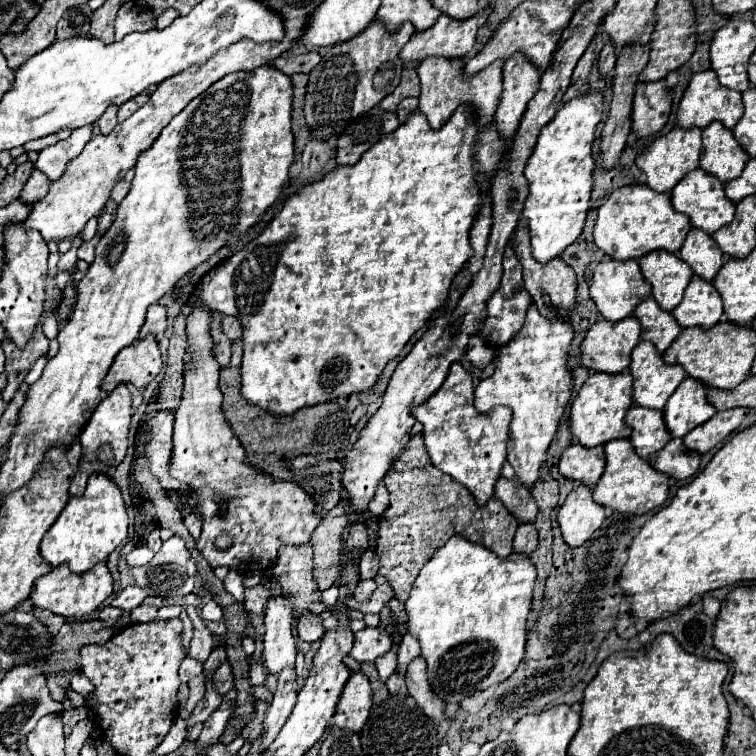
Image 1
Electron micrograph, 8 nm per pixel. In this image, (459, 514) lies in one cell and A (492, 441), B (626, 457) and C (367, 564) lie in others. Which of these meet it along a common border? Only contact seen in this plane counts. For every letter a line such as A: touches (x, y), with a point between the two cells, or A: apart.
A: touches (451, 477)
B: apart
C: touches (378, 559)

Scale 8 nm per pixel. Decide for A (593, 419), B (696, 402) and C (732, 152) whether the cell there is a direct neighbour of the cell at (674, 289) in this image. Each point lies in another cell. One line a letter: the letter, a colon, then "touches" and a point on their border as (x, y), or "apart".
A: apart
B: apart
C: apart

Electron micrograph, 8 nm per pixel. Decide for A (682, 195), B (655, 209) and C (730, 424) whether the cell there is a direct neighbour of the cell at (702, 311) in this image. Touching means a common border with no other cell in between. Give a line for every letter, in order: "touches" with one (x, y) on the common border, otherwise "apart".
A: apart
B: apart
C: apart

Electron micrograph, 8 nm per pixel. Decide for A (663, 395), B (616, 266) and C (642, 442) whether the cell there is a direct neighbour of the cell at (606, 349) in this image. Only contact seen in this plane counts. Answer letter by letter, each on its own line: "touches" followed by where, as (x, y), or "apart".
A: touches (631, 353)
B: touches (616, 321)
C: apart

